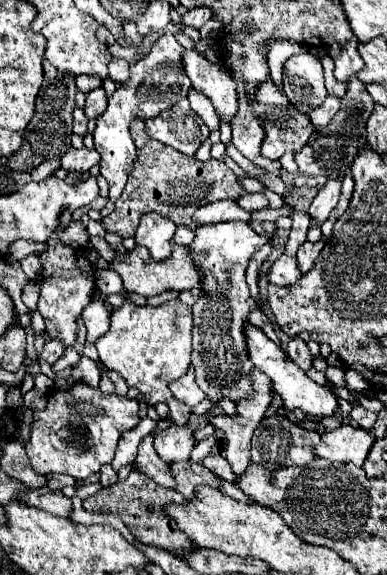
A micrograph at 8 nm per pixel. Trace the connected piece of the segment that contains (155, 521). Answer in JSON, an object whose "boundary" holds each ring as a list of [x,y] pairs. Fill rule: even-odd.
{"boundary":[[[134,468],[126,480],[120,480],[108,488],[102,488],[98,494],[86,498],[82,506],[86,512],[110,512],[120,516],[120,520],[128,526],[128,530],[136,536],[136,540],[142,540],[146,544],[158,544],[160,548],[178,556],[182,548],[192,548],[192,544],[190,540],[186,540],[186,536],[182,536],[180,528],[174,528],[174,522],[166,516],[166,512],[162,512],[162,504],[168,504],[168,502],[180,504],[184,500],[186,498],[178,494],[176,490],[156,484],[152,478],[142,474],[138,468]]]}

